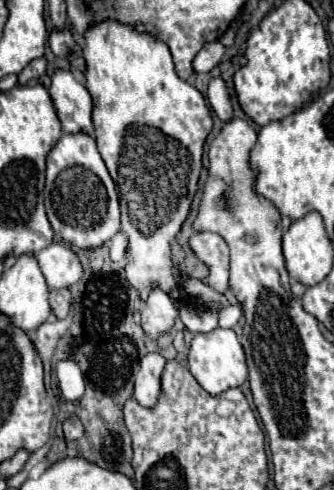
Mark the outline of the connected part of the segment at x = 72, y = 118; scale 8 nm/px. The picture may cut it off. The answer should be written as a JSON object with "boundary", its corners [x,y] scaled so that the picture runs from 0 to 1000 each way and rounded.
{"boundary":[[[171,145],[153,153],[147,190],[159,198],[177,247],[195,271],[278,276],[272,227],[278,206],[254,173],[243,173],[213,145]]]}

